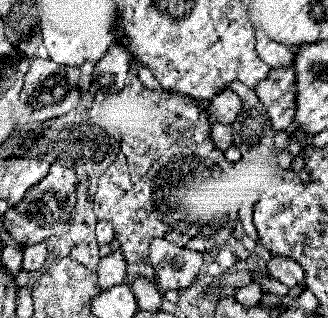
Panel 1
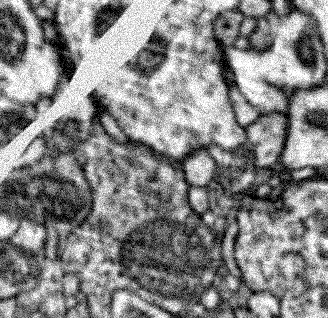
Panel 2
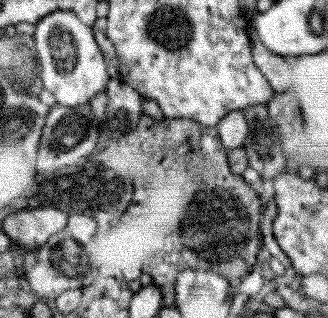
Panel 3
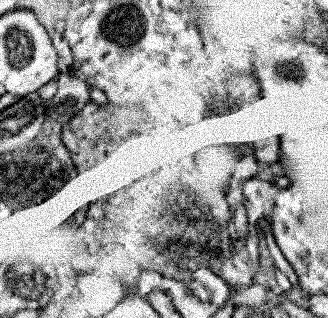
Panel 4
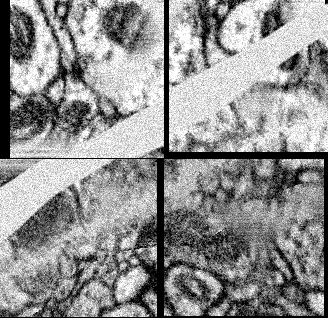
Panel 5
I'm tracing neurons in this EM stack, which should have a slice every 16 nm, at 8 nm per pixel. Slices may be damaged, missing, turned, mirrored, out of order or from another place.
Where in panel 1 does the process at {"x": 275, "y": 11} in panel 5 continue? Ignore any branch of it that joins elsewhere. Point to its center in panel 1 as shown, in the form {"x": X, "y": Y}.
{"x": 306, "y": 14}

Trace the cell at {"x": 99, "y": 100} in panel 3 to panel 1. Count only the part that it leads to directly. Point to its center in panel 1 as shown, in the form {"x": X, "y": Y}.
{"x": 88, "y": 69}

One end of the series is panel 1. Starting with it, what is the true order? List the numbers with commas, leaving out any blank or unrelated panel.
1, 2, 3, 4, 5

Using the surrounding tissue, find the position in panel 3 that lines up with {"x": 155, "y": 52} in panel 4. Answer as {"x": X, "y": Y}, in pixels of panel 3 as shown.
{"x": 205, "y": 58}

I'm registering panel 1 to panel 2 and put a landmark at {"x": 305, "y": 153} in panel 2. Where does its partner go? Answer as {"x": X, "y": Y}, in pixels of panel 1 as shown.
{"x": 318, "y": 112}

